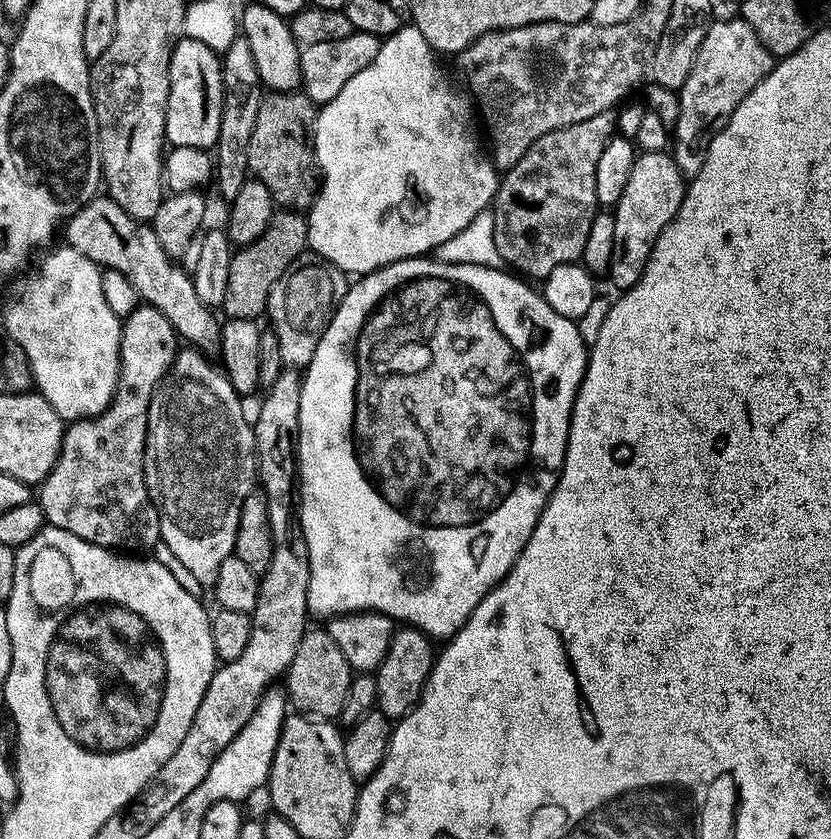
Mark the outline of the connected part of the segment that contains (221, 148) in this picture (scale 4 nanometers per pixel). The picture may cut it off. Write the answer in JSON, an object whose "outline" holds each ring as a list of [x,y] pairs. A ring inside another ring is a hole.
{"outline":[[[242,38],[230,42],[230,46],[222,53],[220,73],[224,89],[218,138],[214,149],[214,184],[220,187],[224,200],[230,202],[234,194],[242,190],[245,180],[250,176],[248,171],[250,134],[254,134],[254,121],[258,118],[258,106],[264,101],[266,89],[258,78],[258,66],[254,63],[250,42]]]}

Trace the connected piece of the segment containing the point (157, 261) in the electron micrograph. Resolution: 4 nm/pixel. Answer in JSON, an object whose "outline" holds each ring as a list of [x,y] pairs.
{"outline":[[[100,194],[80,205],[80,209],[68,217],[62,228],[62,236],[66,239],[67,247],[78,250],[78,254],[86,254],[101,269],[113,268],[118,274],[126,274],[130,278],[130,286],[140,295],[141,301],[149,308],[158,309],[170,322],[170,326],[176,331],[177,337],[185,345],[196,348],[205,354],[216,354],[220,350],[221,321],[216,321],[216,316],[211,307],[198,298],[198,290],[194,290],[194,282],[191,275],[173,257],[162,250],[162,244],[154,234],[151,223],[136,220],[122,206],[118,206],[107,195]]]}

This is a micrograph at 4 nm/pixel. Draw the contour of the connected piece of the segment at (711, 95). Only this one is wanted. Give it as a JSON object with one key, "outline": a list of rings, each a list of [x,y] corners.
{"outline":[[[743,18],[736,20],[713,19],[706,30],[706,38],[702,38],[702,46],[696,55],[694,66],[690,70],[690,78],[678,89],[680,105],[678,106],[678,122],[670,132],[670,155],[678,170],[686,178],[694,177],[702,170],[702,162],[706,162],[706,154],[710,150],[710,142],[714,142],[717,134],[727,126],[734,110],[742,106],[742,98],[766,78],[774,67],[774,57],[762,46],[758,34]]]}

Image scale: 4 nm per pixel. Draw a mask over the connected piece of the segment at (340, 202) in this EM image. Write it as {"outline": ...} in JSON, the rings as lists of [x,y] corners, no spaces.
{"outline":[[[415,26],[399,28],[396,33],[387,37],[381,43],[378,54],[374,54],[374,62],[366,66],[366,70],[358,70],[342,90],[330,103],[323,105],[316,113],[314,121],[314,160],[318,165],[318,172],[322,179],[318,184],[315,200],[307,213],[308,243],[311,251],[316,251],[321,261],[330,263],[341,272],[351,274],[367,274],[394,264],[397,260],[411,260],[431,253],[446,238],[454,238],[458,230],[466,230],[480,212],[485,211],[496,199],[498,187],[498,169],[492,163],[489,153],[480,149],[480,140],[476,137],[476,124],[472,121],[471,112],[474,112],[474,101],[463,87],[460,88],[452,81],[452,76],[440,65],[441,57],[428,45],[426,38]]]}

